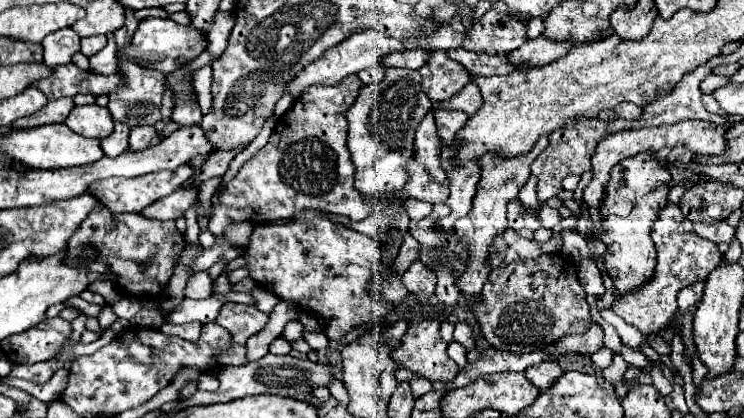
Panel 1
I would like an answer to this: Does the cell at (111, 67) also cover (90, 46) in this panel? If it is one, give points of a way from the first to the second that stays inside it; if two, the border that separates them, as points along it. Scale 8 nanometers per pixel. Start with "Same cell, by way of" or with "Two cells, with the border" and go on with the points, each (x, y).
Two cells, with the border (89, 57), (94, 56), (94, 54), (97, 54), (98, 52), (100, 52), (100, 50), (103, 50), (106, 47), (106, 35)

